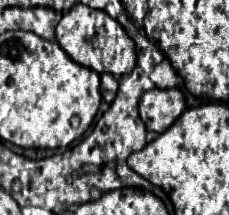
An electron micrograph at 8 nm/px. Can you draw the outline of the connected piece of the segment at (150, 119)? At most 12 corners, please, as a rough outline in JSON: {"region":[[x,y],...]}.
{"region":[[179,88],[141,96],[139,116],[151,132],[165,132],[185,110]]}

